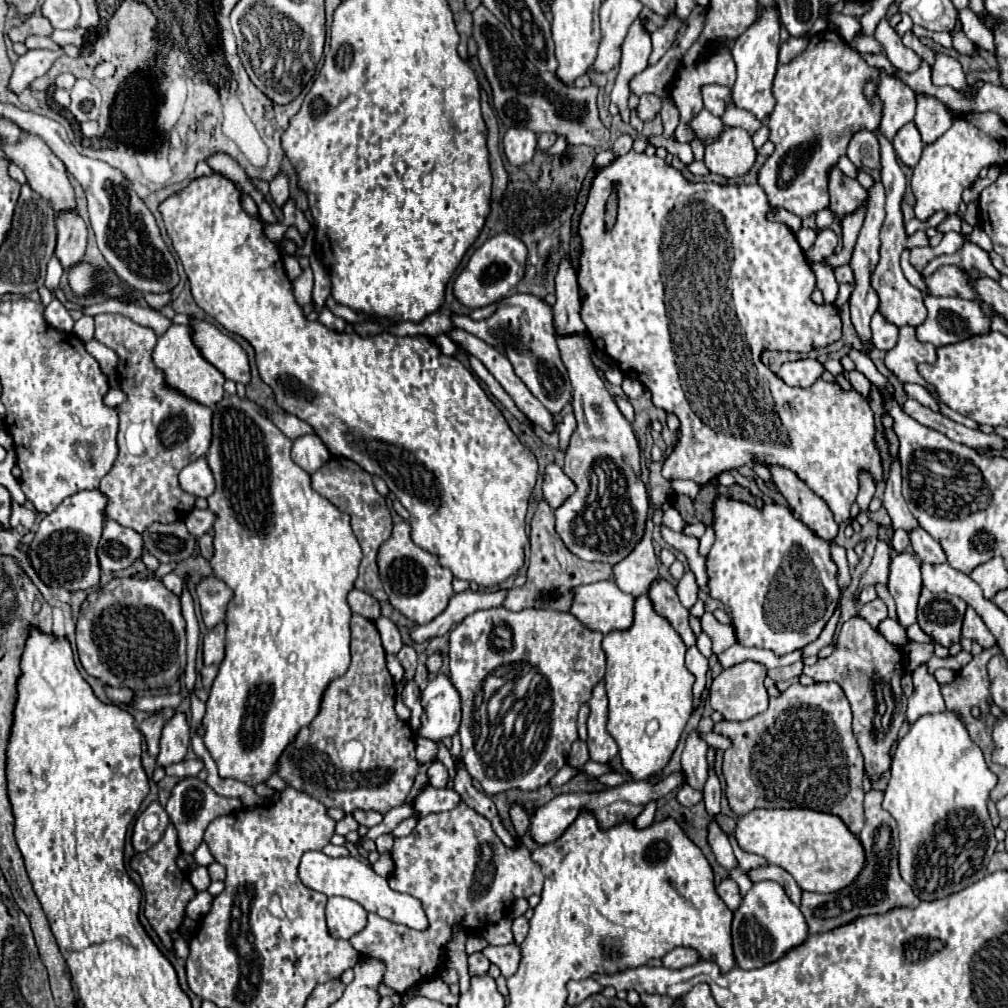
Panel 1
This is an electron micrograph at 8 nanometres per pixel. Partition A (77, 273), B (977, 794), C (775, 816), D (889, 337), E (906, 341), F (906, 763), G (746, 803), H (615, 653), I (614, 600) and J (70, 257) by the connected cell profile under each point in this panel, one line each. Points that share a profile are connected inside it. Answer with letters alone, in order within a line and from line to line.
A
B F
C
D
E
G
H
I
J

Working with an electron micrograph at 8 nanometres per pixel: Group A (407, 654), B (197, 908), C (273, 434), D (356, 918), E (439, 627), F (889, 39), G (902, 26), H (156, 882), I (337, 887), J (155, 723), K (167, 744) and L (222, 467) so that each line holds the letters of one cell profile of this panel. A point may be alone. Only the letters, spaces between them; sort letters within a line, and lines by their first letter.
A
B
C L
D
E
F
G
H
I
J
K

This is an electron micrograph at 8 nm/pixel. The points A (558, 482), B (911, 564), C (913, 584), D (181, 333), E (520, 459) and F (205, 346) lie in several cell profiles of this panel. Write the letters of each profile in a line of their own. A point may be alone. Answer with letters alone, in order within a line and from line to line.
A
B C
D
E
F

